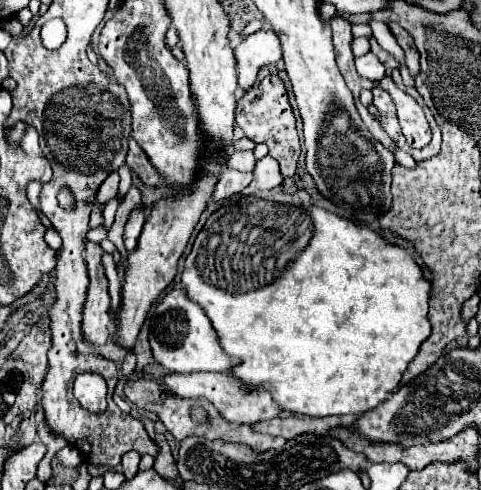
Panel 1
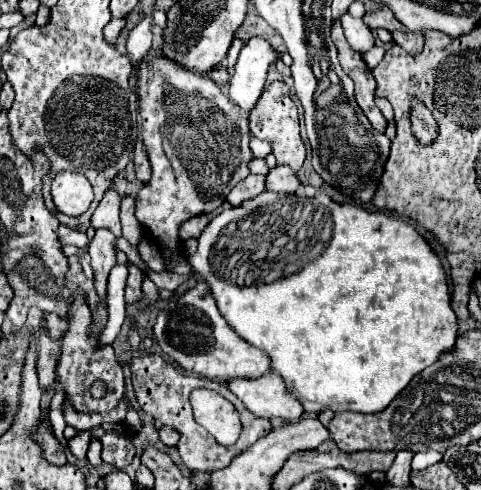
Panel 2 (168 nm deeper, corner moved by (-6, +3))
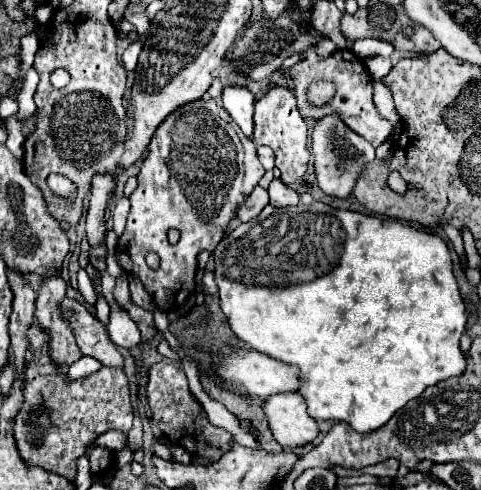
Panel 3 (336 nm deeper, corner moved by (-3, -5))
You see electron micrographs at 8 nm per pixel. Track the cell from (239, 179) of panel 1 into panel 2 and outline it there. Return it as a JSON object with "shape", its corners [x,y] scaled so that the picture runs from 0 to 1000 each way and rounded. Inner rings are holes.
{"shape":[[[520,355],[511,367],[495,371],[482,392],[474,396],[474,412],[478,420],[503,420],[511,408],[524,408],[532,404],[536,396],[545,396],[553,388],[553,363],[549,359],[532,359],[532,355]]]}

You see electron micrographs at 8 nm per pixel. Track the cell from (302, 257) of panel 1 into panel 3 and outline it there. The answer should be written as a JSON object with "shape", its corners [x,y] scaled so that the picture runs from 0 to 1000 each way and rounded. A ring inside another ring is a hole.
{"shape":[[[672,412],[651,416],[622,416],[601,424],[568,424],[555,416],[543,437],[509,457],[497,457],[489,469],[464,482],[464,490],[443,510],[443,539],[447,539],[447,576],[455,584],[459,633],[497,694],[505,694],[518,710],[555,722],[572,735],[584,735],[601,747],[622,751],[622,804],[638,824],[638,845],[651,849],[659,861],[672,857],[717,857],[742,882],[775,882],[792,873],[817,841],[838,833],[850,816],[867,812],[888,788],[909,784],[909,776],[925,776],[933,767],[958,763],[967,755],[967,727],[954,710],[954,690],[967,678],[967,620],[954,604],[954,584],[942,563],[933,506],[921,486],[863,469],[842,461],[825,449],[792,449],[784,441],[763,441],[726,429],[696,429]]]}

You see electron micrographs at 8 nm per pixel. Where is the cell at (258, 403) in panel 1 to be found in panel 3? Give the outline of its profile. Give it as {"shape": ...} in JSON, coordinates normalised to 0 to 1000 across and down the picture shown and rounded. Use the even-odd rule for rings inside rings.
{"shape":[[[584,800],[559,808],[547,824],[551,853],[568,882],[568,894],[588,914],[617,914],[647,906],[663,886],[663,869],[638,845],[634,820],[617,800]]]}

